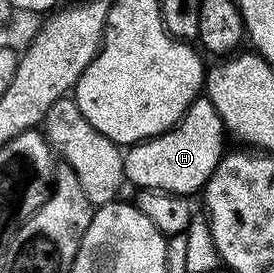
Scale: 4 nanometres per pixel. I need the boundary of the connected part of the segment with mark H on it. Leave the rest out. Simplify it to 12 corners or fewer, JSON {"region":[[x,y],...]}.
{"region":[[200,97],[171,130],[123,153],[139,191],[195,197],[225,154]]}

